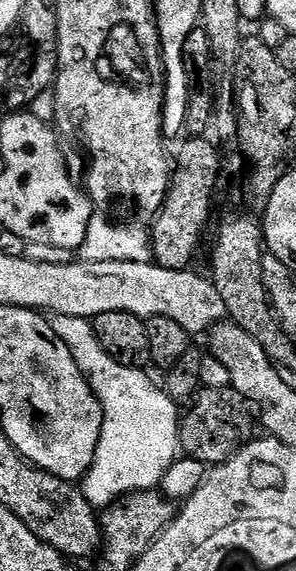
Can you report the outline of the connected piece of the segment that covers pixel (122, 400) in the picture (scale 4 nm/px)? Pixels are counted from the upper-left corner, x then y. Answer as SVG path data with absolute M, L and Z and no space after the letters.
M50 315L50 324L56 333L68 345L76 365L86 374L86 380L102 402L102 433L100 445L96 451L94 463L81 480L80 486L84 497L95 509L105 509L112 503L136 491L149 491L161 484L165 473L180 455L180 407L161 386L158 387L145 375L145 370L125 367L118 359L113 359L106 351L106 346L94 333L93 322L80 317Z

